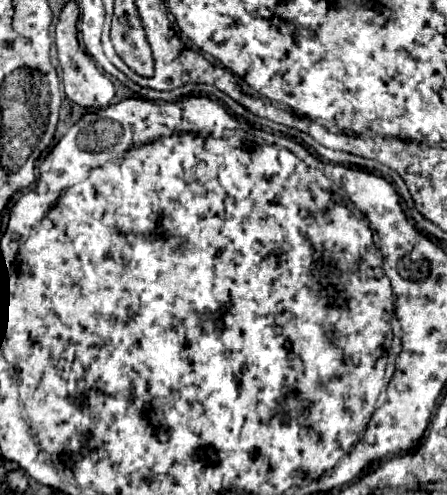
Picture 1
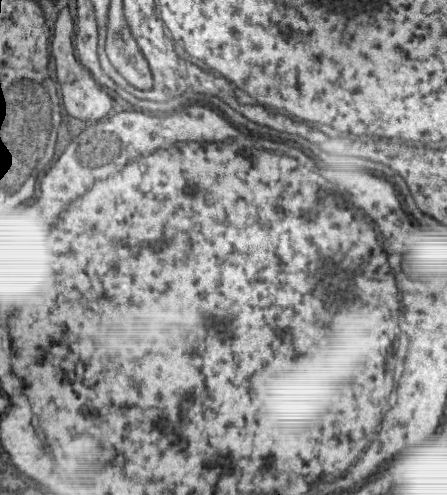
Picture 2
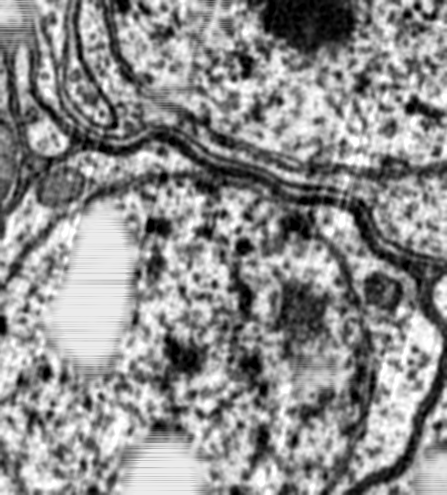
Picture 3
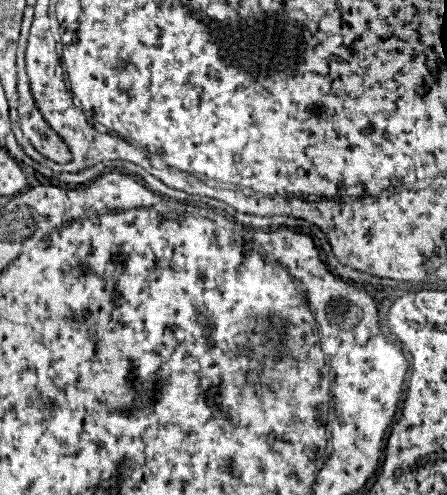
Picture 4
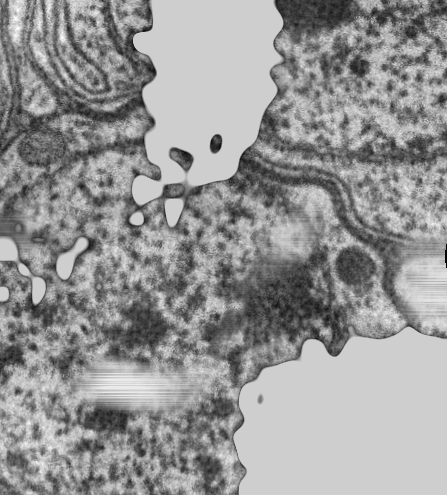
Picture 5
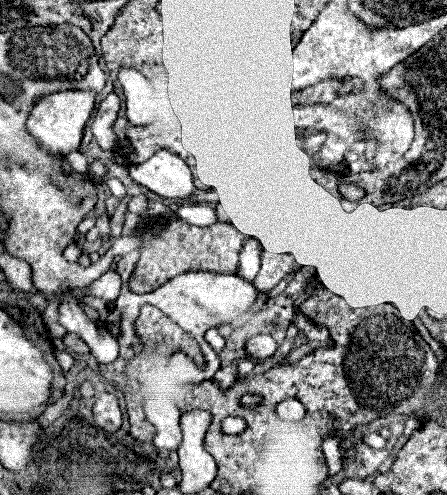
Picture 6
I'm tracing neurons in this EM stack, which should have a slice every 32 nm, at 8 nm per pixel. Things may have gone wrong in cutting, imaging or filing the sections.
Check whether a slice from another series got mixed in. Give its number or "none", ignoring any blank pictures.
6

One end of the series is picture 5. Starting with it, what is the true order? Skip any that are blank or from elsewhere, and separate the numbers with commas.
5, 4, 3, 2, 1

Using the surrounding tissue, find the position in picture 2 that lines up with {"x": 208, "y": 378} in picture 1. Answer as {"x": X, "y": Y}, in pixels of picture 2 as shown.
{"x": 219, "y": 387}

